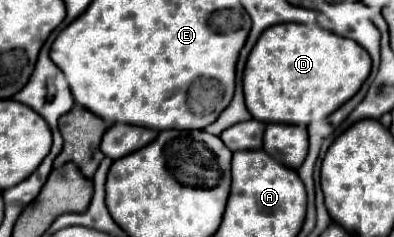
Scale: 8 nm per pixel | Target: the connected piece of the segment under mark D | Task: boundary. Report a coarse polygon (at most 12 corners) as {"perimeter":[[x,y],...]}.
{"perimeter":[[318,26],[264,30],[244,68],[260,122],[348,102],[370,54]]}

